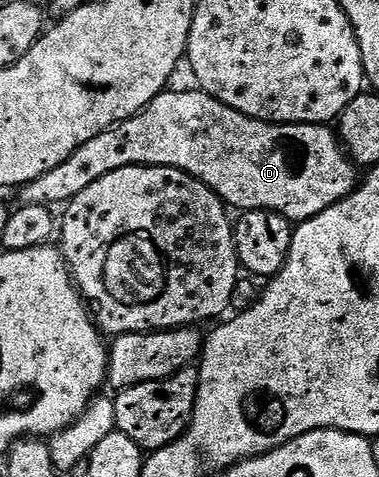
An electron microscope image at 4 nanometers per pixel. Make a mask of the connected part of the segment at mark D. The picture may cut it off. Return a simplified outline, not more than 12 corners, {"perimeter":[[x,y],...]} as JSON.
{"perimeter":[[157,94],[21,201],[66,204],[125,166],[191,174],[297,224],[358,187],[329,125]]}

